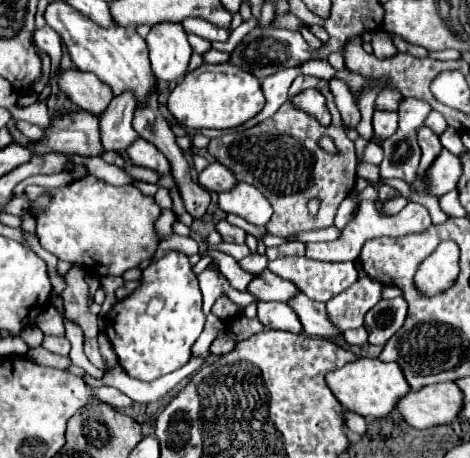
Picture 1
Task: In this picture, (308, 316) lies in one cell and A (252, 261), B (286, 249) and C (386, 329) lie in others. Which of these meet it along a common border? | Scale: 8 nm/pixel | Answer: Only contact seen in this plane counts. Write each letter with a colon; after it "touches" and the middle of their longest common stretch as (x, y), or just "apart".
A: apart
B: apart
C: apart

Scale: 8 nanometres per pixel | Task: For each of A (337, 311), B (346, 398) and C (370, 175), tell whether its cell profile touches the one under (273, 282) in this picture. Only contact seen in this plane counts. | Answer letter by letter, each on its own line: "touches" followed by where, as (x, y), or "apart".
A: apart
B: apart
C: apart

